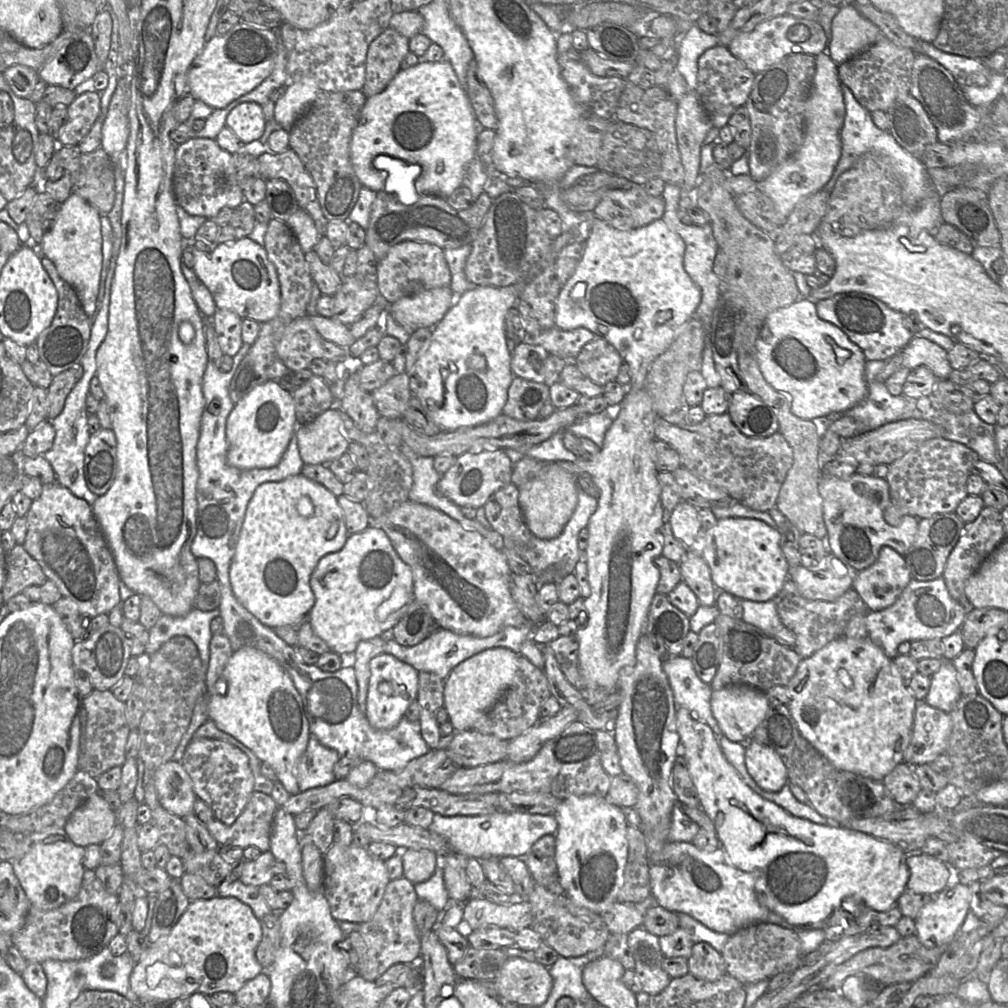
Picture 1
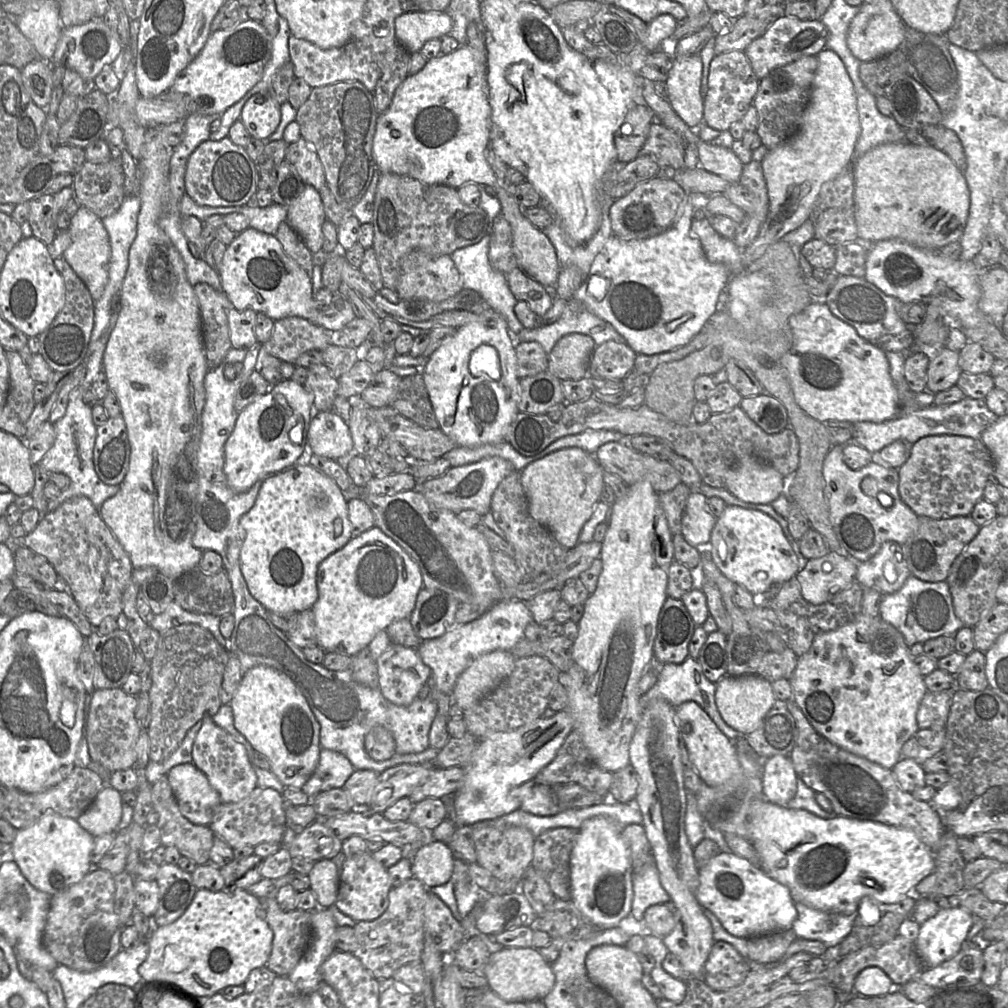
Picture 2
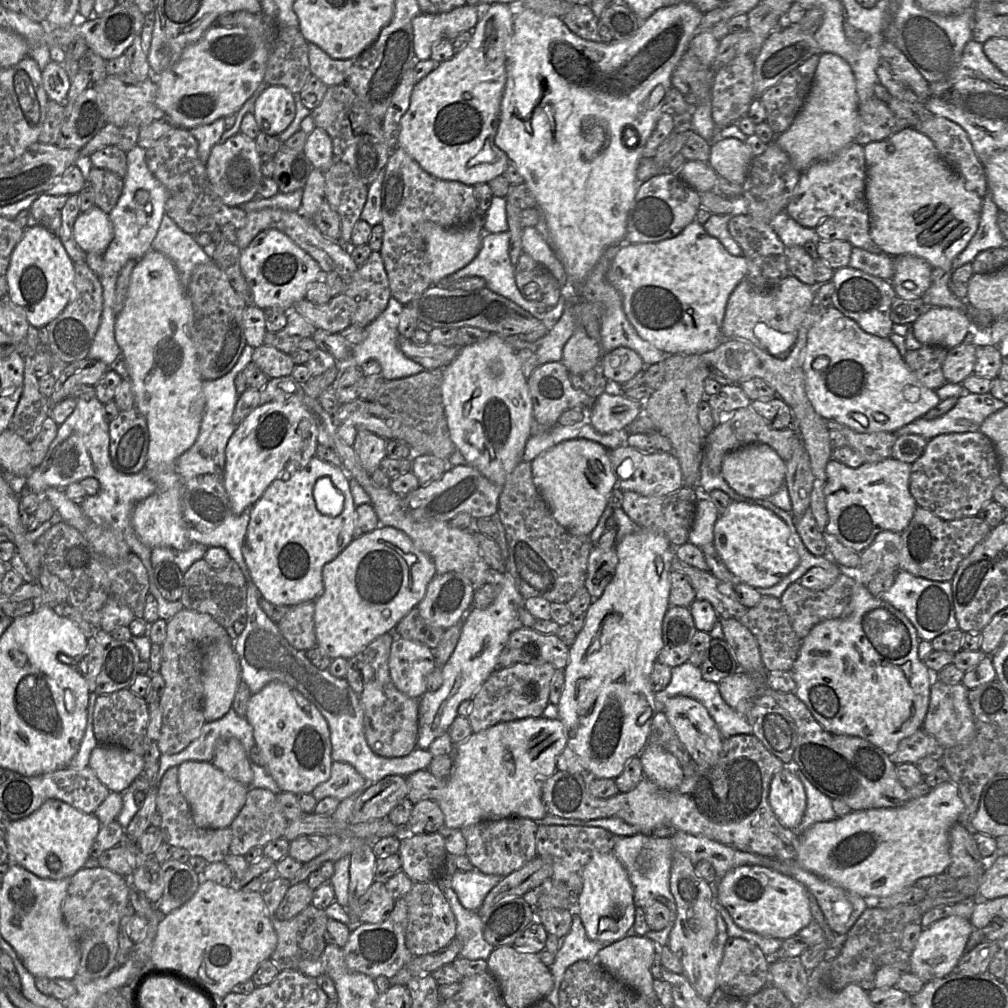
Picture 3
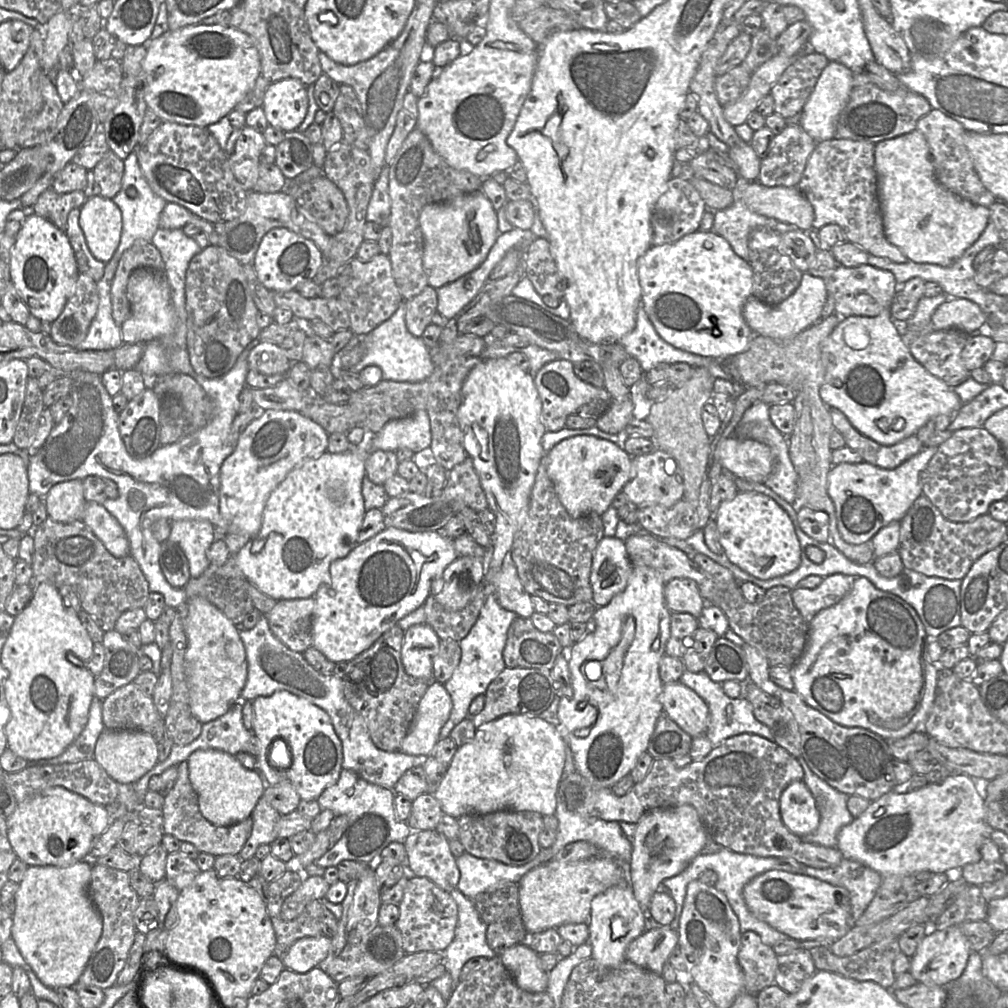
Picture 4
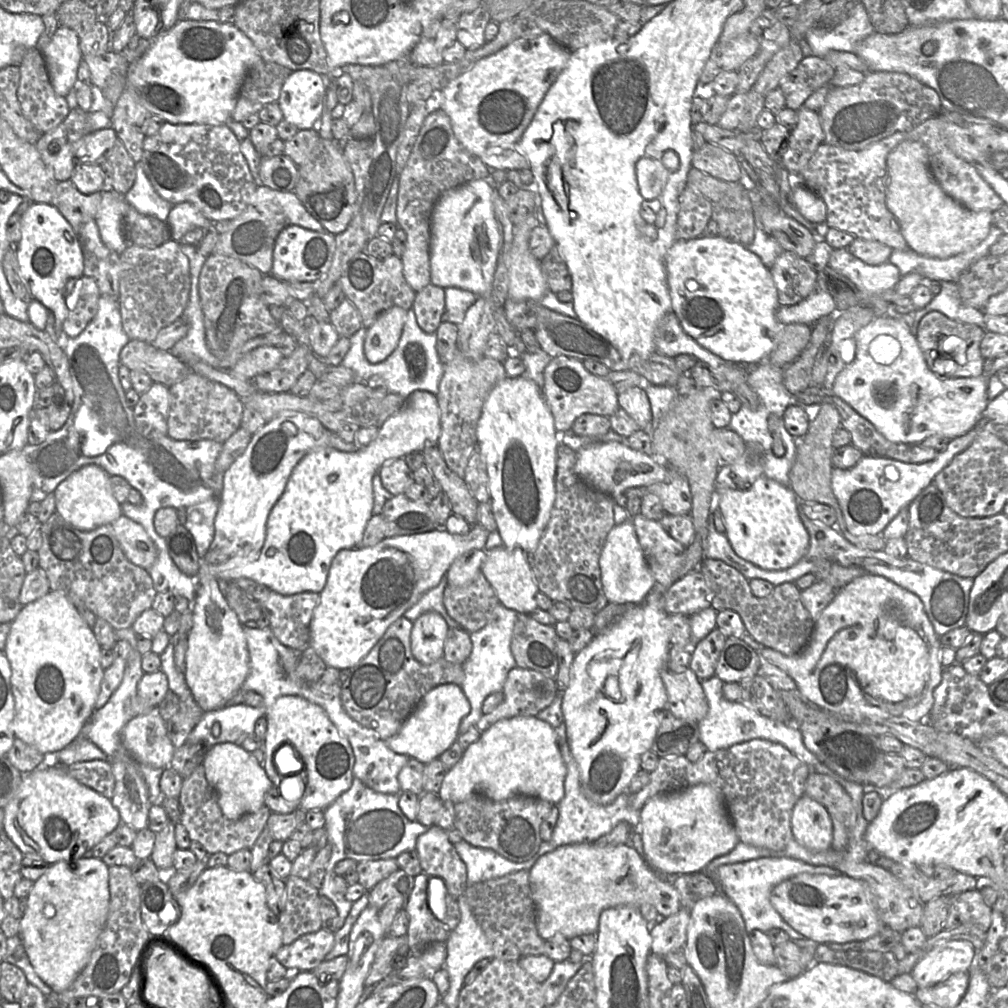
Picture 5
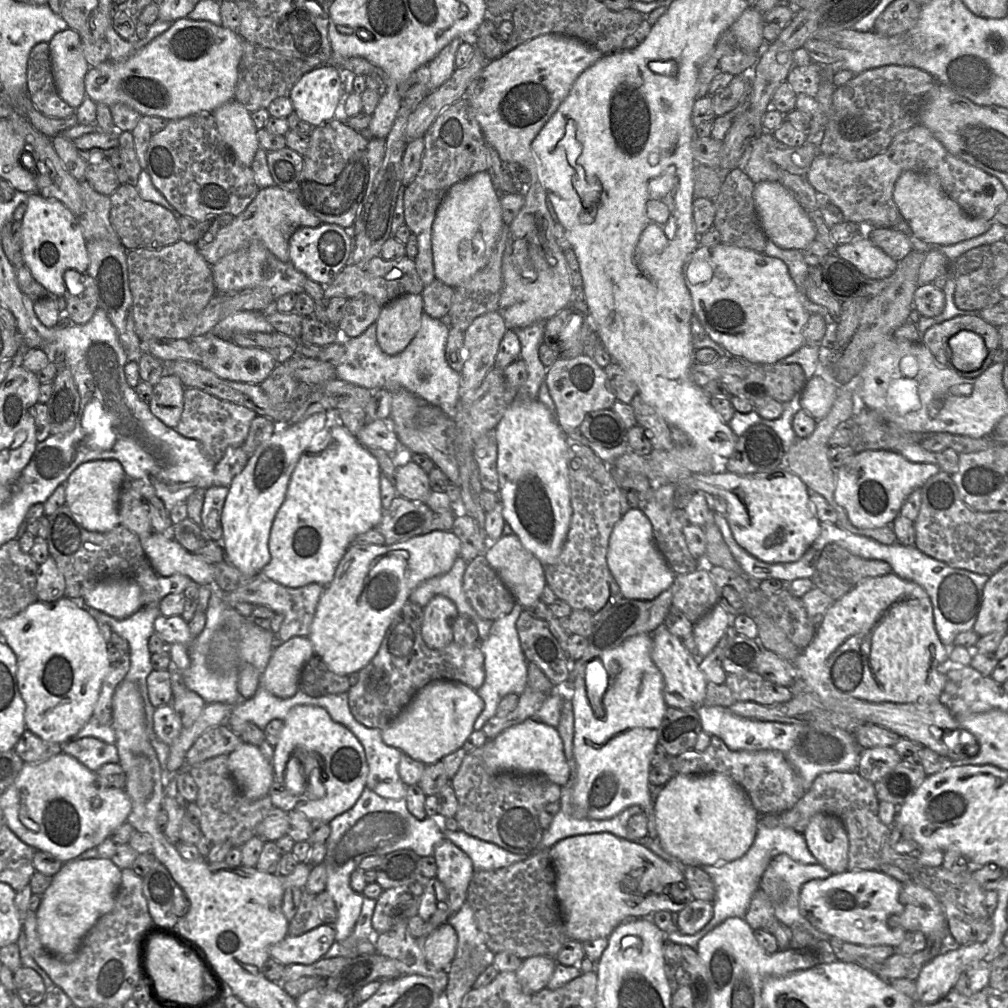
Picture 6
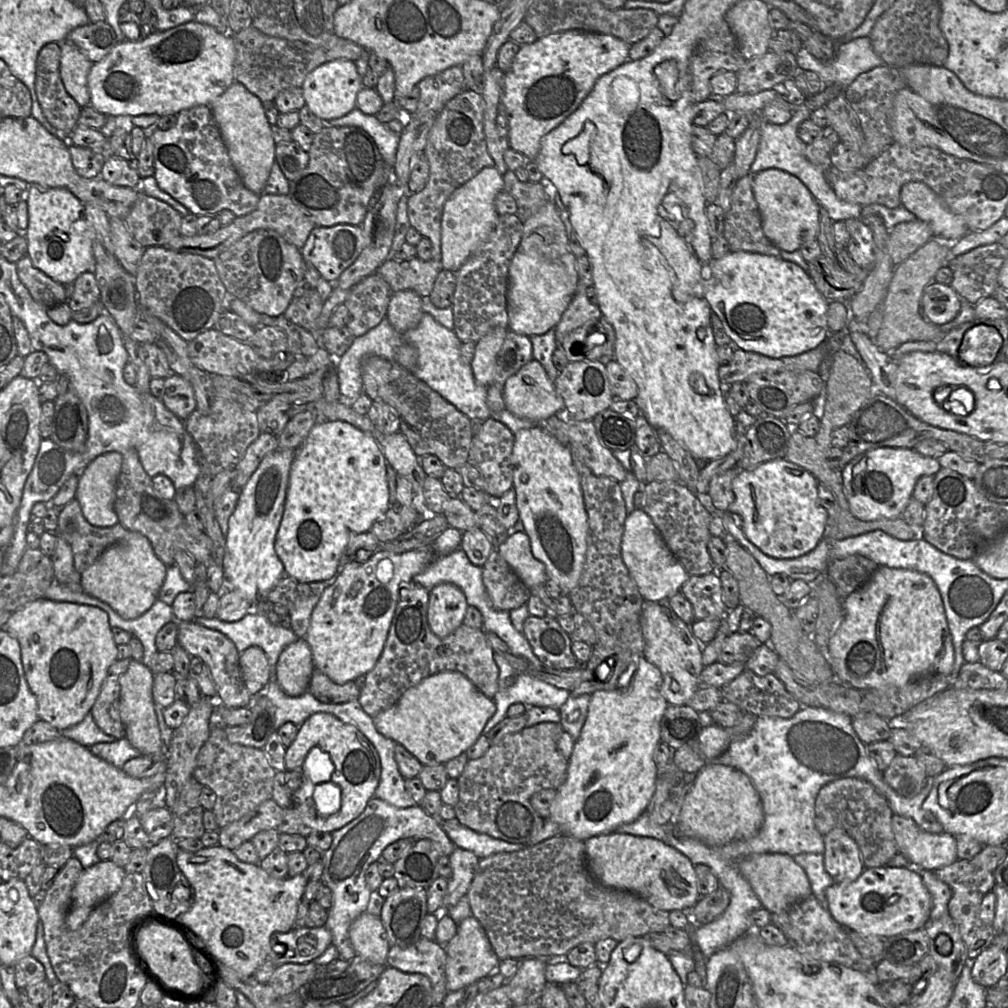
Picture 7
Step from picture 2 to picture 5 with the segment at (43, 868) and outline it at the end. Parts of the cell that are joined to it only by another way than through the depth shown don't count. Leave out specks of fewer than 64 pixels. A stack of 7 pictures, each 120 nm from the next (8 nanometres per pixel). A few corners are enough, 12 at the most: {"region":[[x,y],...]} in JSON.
{"region":[[63,770],[24,774],[2,810],[24,855],[82,857],[122,823]]}

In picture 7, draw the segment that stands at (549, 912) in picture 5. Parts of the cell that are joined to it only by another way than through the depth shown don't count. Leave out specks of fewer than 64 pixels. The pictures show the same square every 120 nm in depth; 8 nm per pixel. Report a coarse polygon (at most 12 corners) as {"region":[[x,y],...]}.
{"region":[[658,839],[584,844],[591,874],[668,912],[700,897],[694,864]]}

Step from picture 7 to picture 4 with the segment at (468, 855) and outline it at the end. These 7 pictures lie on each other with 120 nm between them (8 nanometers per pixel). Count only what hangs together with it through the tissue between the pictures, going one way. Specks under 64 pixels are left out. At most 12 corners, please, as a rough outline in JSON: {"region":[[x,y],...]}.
{"region":[[412,831],[403,844],[410,875],[448,893],[460,871],[444,834]]}

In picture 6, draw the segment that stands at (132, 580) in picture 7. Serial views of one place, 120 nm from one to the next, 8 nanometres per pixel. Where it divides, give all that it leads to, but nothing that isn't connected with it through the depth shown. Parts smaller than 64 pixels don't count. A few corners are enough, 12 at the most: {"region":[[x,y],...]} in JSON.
{"region":[[129,579],[97,583],[83,596],[90,607],[124,619],[143,607]]}

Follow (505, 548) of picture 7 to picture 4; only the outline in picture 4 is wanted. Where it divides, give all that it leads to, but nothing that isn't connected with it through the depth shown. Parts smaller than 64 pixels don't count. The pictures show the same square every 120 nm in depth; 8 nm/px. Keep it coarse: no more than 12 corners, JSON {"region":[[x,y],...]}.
{"region":[[510,557],[493,575],[501,607],[530,618],[536,612]]}

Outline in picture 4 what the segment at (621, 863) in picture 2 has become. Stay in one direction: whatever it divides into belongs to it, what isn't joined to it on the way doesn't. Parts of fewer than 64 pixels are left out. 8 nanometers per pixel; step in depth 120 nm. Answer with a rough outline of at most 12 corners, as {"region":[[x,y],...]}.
{"region":[[629,885],[591,901],[592,958],[626,961],[644,916]]}

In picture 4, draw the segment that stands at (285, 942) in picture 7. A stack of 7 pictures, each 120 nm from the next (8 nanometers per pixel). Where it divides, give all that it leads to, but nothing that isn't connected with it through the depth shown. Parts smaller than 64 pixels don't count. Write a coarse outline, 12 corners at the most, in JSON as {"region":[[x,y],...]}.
{"region":[[320,934],[296,940],[281,959],[307,973],[323,961],[332,939]]}

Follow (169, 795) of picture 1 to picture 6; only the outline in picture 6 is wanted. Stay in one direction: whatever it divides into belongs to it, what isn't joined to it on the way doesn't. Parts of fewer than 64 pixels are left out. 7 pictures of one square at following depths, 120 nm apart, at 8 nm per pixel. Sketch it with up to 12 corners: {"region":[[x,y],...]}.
{"region":[[242,743],[228,769],[246,798],[268,794],[273,768],[259,747]]}

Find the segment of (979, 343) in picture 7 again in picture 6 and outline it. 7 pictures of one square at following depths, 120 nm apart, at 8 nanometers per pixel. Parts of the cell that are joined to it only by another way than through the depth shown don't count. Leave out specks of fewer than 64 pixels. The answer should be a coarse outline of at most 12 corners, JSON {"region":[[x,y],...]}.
{"region":[[973,331],[949,339],[953,365],[964,372],[980,369],[988,355]]}

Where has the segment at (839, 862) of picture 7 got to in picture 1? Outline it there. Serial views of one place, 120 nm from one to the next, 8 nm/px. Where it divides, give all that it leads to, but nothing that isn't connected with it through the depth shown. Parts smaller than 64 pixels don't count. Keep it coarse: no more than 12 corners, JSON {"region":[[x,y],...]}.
{"region":[[746,743],[745,765],[764,791],[788,782],[785,759],[760,743]]}

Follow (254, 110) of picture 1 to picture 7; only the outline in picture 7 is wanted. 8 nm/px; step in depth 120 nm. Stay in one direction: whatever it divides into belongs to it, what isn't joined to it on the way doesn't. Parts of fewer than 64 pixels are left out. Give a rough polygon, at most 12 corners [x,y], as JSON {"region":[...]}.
{"region":[[326,62],[305,77],[305,104],[325,121],[356,108],[355,62]]}

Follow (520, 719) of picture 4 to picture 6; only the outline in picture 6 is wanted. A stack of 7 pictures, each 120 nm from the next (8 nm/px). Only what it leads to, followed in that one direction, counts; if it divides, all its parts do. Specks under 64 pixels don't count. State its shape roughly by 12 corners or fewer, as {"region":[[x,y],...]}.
{"region":[[531,718],[482,746],[491,774],[541,774],[570,766],[557,729]]}

